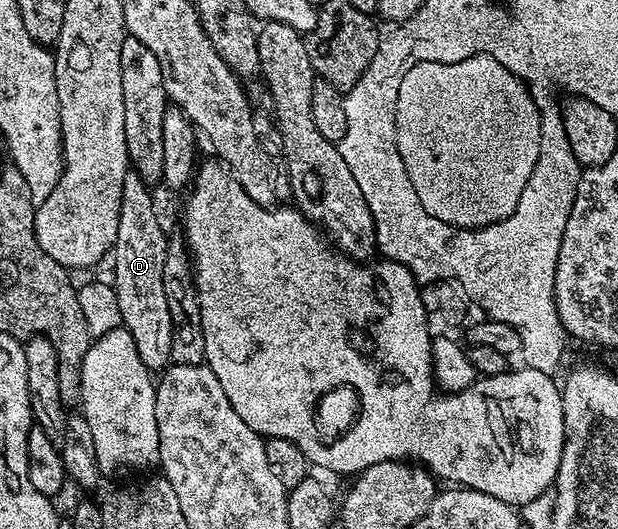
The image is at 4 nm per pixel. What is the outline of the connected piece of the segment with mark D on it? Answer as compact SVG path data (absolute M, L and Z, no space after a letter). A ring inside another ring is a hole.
M132 168L123 176L119 232L115 236L111 251L114 278L112 281L118 296L121 326L131 332L135 348L139 348L139 356L143 356L143 364L147 364L151 372L161 372L170 365L173 339L171 308L167 306L167 292L163 288L163 260L169 238L157 219L157 210L153 207L149 190L150 187Z

